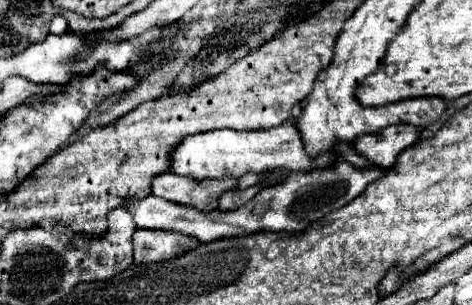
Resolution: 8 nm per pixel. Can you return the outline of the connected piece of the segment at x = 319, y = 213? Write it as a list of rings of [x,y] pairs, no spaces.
[[[338,161],[332,169],[314,169],[308,173],[290,173],[284,183],[262,189],[254,199],[234,211],[214,211],[200,213],[192,207],[184,207],[178,203],[168,203],[162,197],[150,195],[138,203],[130,201],[126,207],[132,213],[136,225],[140,229],[162,229],[196,237],[200,243],[210,243],[222,237],[240,237],[256,231],[304,231],[314,221],[322,219],[330,211],[336,211],[356,199],[372,181],[380,179],[386,173],[382,167],[354,167],[348,161]]]

